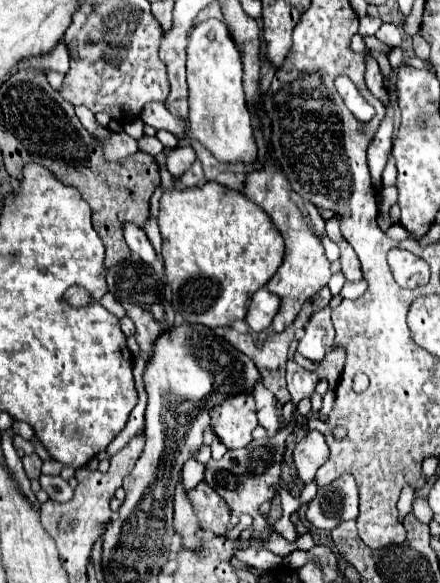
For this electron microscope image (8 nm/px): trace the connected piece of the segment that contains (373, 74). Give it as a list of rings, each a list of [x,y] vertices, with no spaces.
[[[364,51],[364,63],[366,63],[366,87],[370,89],[370,93],[382,103],[386,105],[388,101],[388,91],[384,87],[384,79],[380,75],[380,69],[378,69],[378,63],[376,59],[370,55],[370,51]]]

